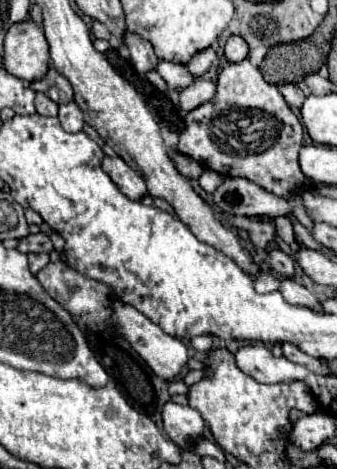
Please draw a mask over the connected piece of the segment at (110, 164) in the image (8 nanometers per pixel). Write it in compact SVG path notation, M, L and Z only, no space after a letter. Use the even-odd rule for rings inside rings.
M105 156L103 160L103 170L109 174L109 178L117 184L117 188L131 200L141 200L143 196L147 196L147 188L145 188L145 180L131 170L119 156L109 158Z

